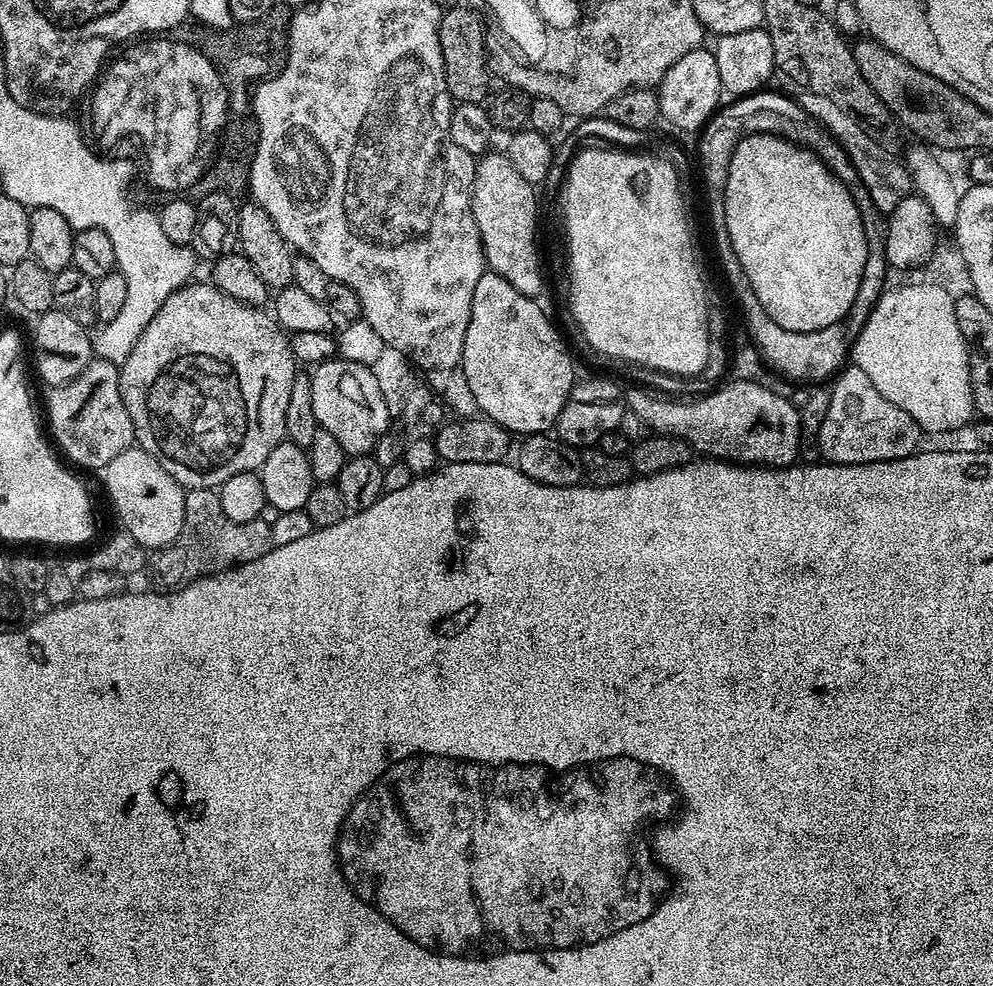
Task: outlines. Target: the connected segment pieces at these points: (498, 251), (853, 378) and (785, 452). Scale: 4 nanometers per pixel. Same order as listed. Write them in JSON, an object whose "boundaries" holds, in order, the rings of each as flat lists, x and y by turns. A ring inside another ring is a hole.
{"boundaries":[[[492,150,477,159,472,187,472,213,478,226,485,265,506,278,506,282,510,282,514,290,533,298,539,297,540,287,544,284,540,252,536,249,536,198,538,202,537,189,530,182,526,182,526,178,522,178,518,170,514,170,514,162,510,162,510,158,503,151]],[[848,366,835,377,831,385,832,397,830,398,830,410,826,418,822,418,820,433,816,443,820,446,821,457,830,464,869,464,870,462,886,462,887,460,901,460,912,456,921,447,920,436,922,430,894,402,882,398,862,374,854,366]],[[732,380,727,383,721,383,712,390,717,392,712,392,701,400,688,400,685,404,680,400,667,400,666,397,659,396,656,392,647,392,644,388,632,388,629,392,627,389,626,408,627,411,638,414,638,418,642,418,642,422,653,433,676,436,708,458,723,458,734,464,765,468,790,468,797,463,800,456,800,419,790,400,779,397,754,382]]]}

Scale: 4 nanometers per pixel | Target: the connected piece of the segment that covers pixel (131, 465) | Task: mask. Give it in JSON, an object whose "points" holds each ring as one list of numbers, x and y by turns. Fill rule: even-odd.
{"points":[[133,446,122,450,118,458,113,458,102,470,104,488,108,491,108,500,116,511,122,528,133,535,144,550,165,548,174,538,178,538,178,530,182,530,182,522,186,514,184,485,176,481,170,470,162,467,162,462,154,458,142,447]]}

